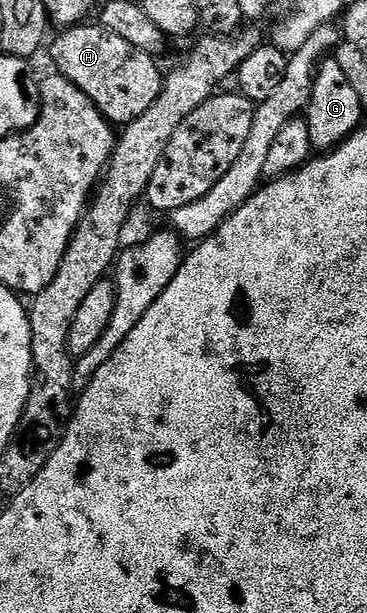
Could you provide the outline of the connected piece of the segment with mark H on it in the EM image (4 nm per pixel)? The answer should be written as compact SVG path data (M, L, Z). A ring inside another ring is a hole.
M100 24L64 29L51 46L56 71L78 86L115 126L131 124L145 114L163 89L164 75L152 53L145 52Z

